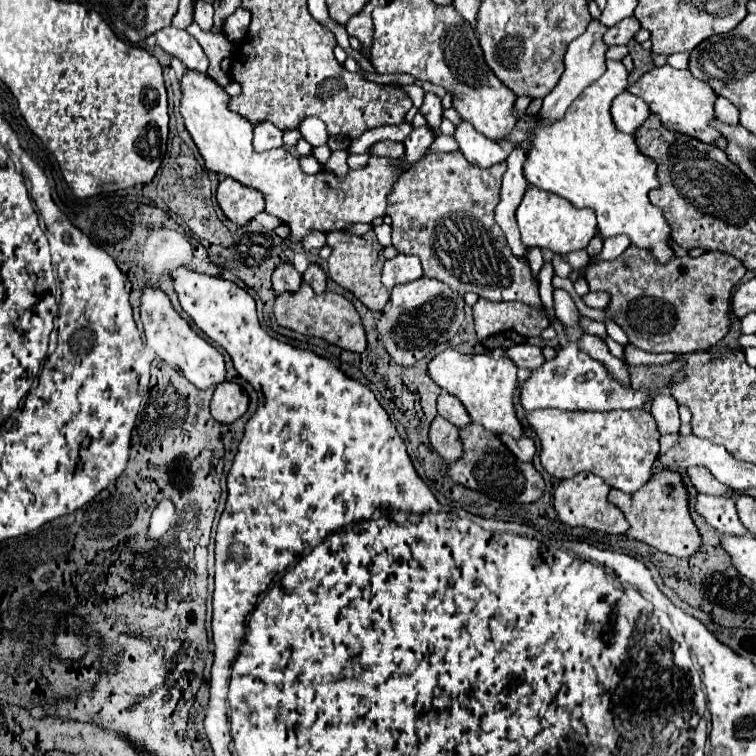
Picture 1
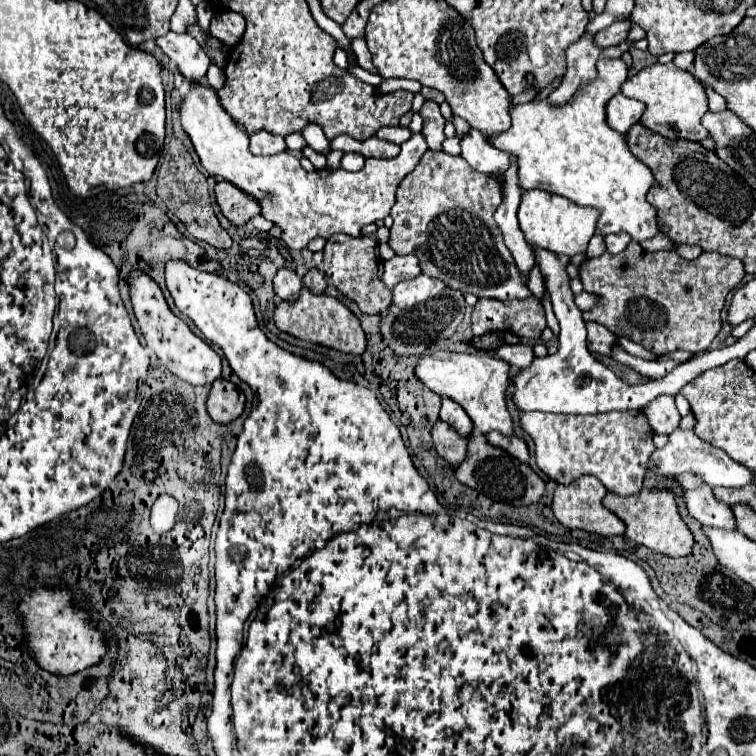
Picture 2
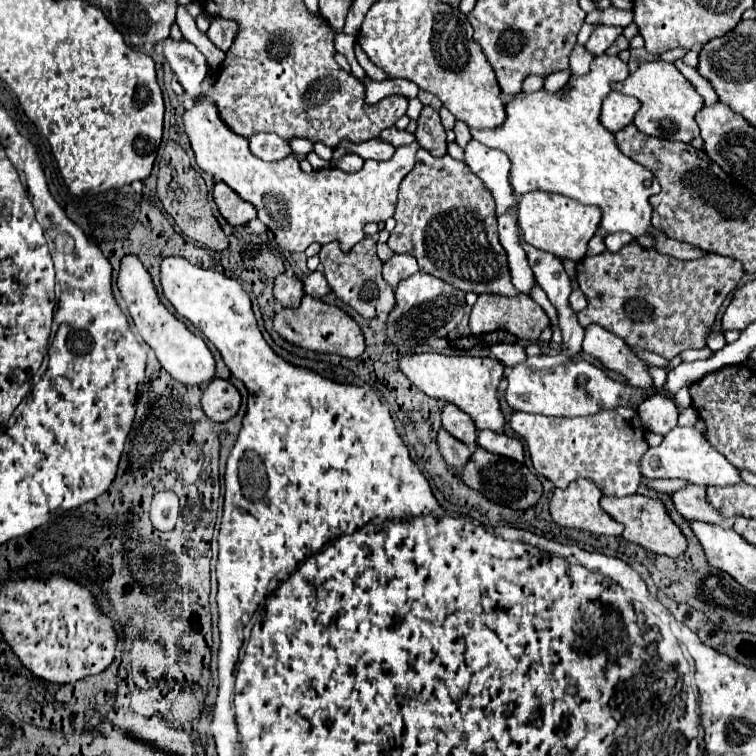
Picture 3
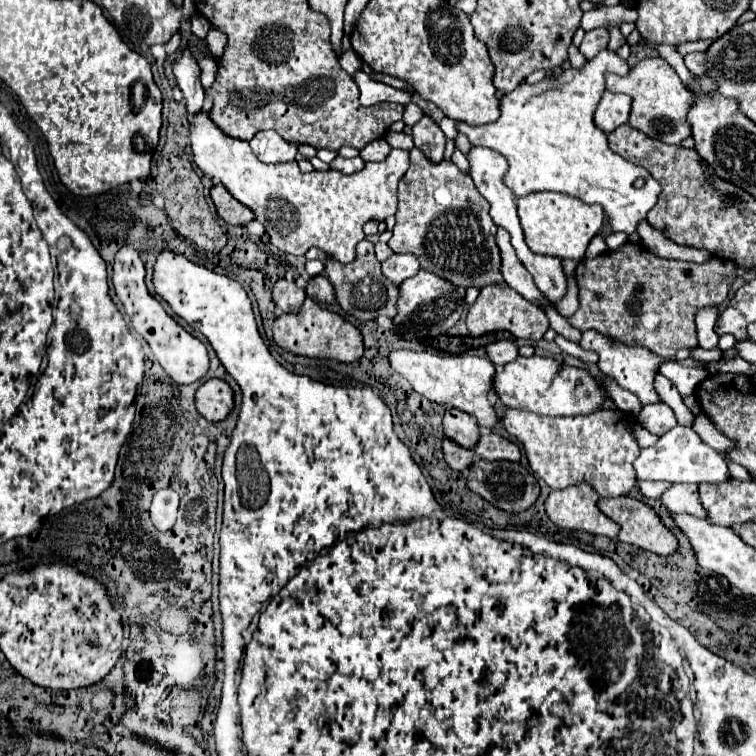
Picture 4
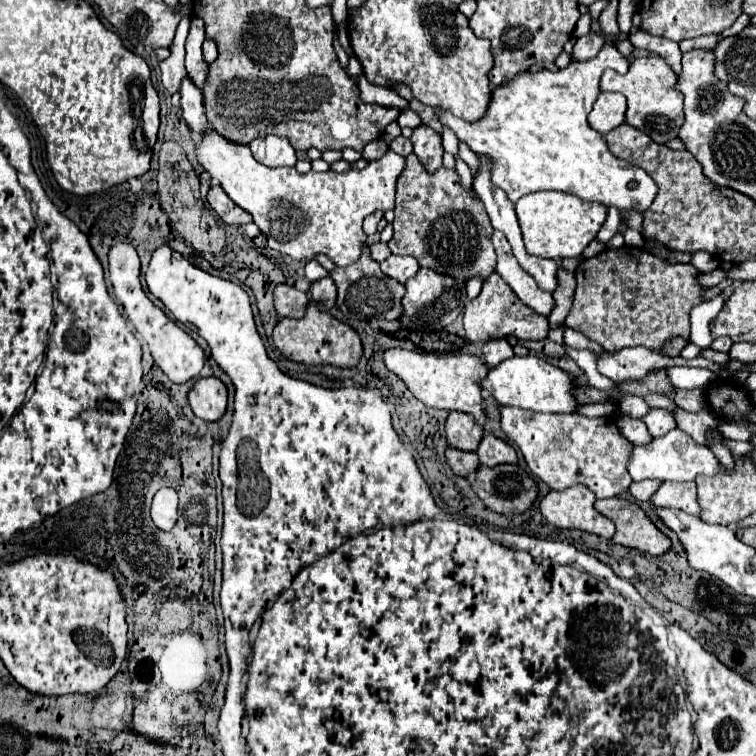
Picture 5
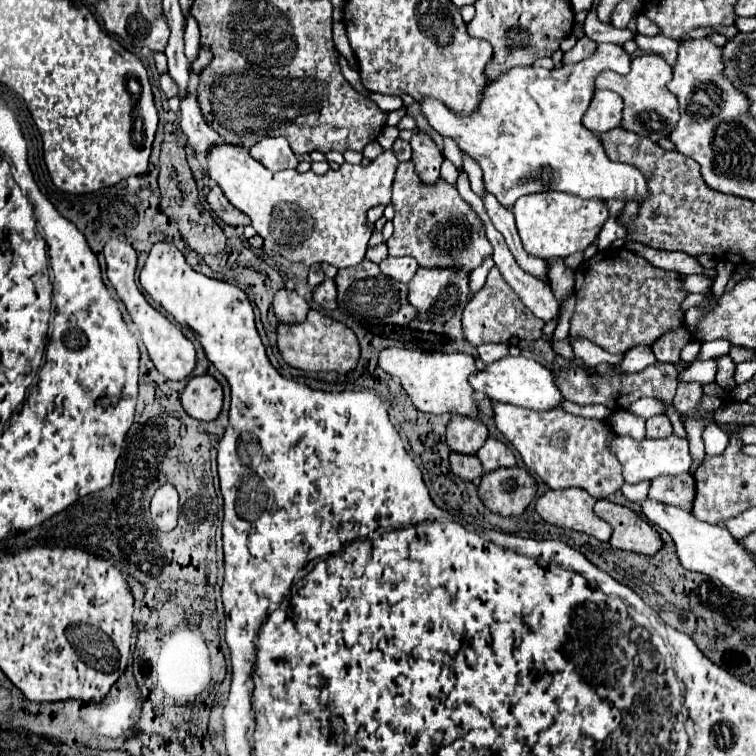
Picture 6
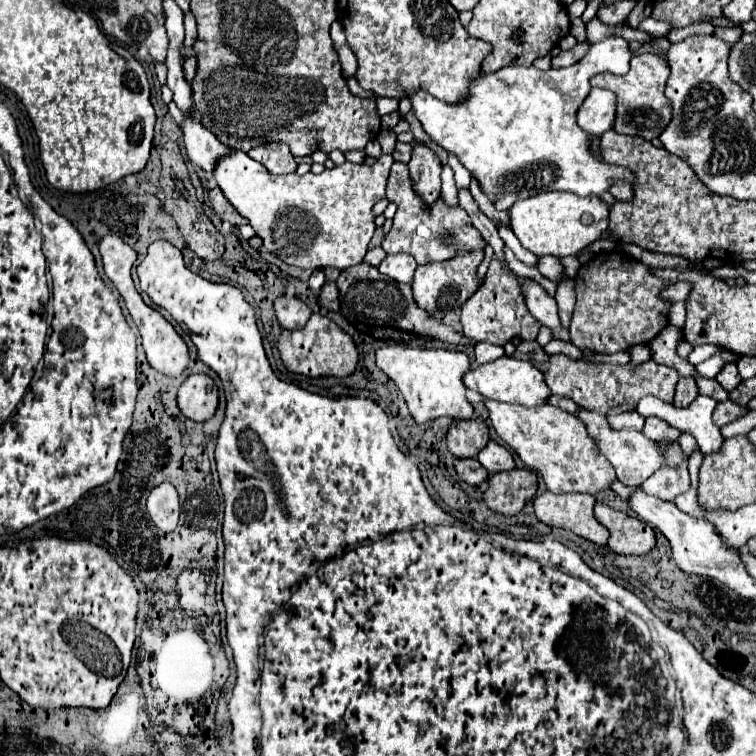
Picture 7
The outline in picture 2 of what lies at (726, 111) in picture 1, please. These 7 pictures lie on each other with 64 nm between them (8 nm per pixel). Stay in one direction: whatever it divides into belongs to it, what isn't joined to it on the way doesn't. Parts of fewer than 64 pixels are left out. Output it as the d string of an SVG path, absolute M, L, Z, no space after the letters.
M702 84L702 86L704 86L704 92L706 92L706 98L708 98L708 108L710 108L712 112L726 110L724 98L722 98L722 96L716 96L716 92L714 92L710 86L706 86L706 84Z

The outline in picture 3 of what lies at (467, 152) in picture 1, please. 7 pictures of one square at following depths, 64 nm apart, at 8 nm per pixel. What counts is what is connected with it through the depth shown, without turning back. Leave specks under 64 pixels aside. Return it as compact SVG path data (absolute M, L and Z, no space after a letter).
M476 140L468 142L464 154L468 168L482 180L484 188L492 194L496 202L496 216L514 210L518 206L518 198L514 196L508 184L508 172L510 172L508 156L504 156L504 152L482 146Z

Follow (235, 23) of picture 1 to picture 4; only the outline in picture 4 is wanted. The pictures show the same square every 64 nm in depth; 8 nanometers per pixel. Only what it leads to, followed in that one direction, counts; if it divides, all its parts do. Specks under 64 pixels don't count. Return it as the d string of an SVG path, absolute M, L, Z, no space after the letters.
M210 30L206 36L206 48L214 58L220 58L226 46L226 36L220 30Z

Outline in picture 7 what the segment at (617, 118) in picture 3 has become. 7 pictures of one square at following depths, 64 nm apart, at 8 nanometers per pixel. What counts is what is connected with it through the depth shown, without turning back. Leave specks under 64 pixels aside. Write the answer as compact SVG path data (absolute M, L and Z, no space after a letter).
M592 88L582 106L578 108L578 126L590 136L602 136L612 130L612 120L616 116L616 96L602 88Z

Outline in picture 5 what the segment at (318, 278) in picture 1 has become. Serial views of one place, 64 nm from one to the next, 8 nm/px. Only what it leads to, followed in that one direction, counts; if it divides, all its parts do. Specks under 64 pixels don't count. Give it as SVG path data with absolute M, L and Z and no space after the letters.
M330 276L312 284L310 294L312 294L312 302L316 302L324 308L334 308L334 304L336 304L336 284Z

